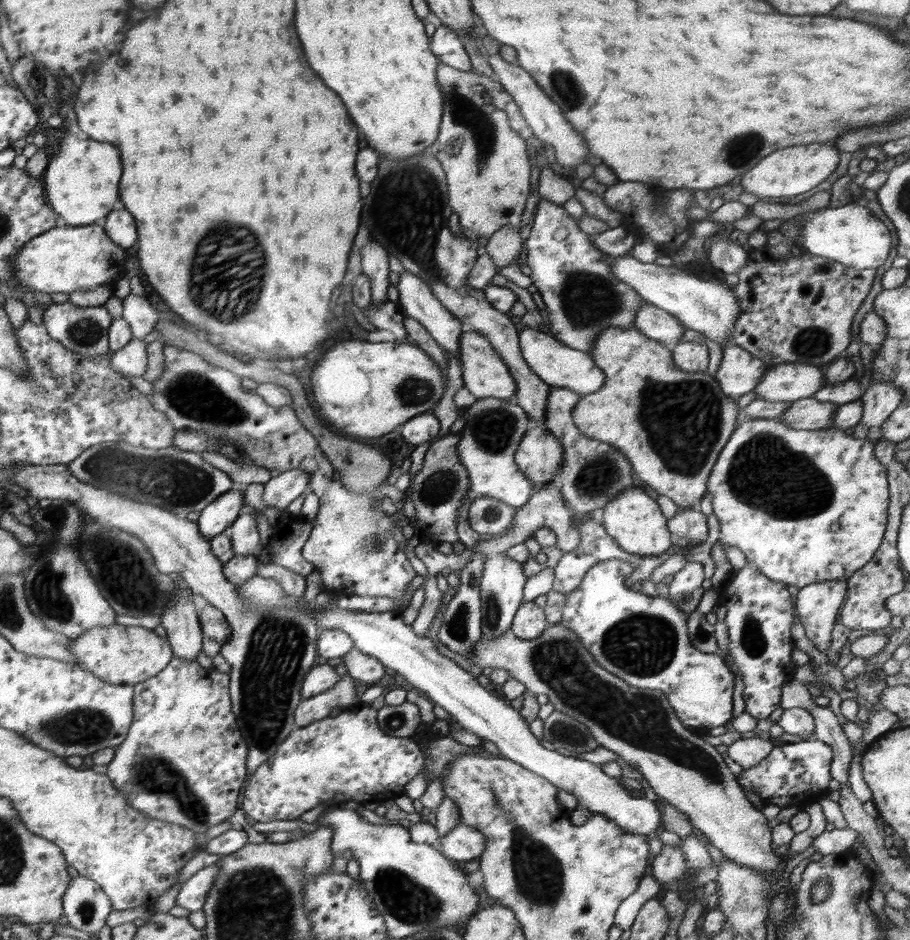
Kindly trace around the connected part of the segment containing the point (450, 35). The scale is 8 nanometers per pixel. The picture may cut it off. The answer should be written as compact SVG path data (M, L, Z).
M438 24L435 33L430 37L430 50L442 64L446 64L445 66L471 71L469 54L452 28Z

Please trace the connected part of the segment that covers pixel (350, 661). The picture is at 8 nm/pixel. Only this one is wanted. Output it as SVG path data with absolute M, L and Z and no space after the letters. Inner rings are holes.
M352 647L352 650L343 656L341 661L344 662L348 674L358 683L361 681L374 685L386 674L384 664L377 658L360 652L358 648Z

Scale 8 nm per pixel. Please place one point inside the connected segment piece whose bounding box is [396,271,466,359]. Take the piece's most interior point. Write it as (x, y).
(416, 299)

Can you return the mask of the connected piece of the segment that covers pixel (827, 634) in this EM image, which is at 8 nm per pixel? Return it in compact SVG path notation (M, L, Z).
M828 580L801 588L796 596L795 616L805 628L806 638L816 650L826 653L832 640L834 621L846 598L846 580Z

